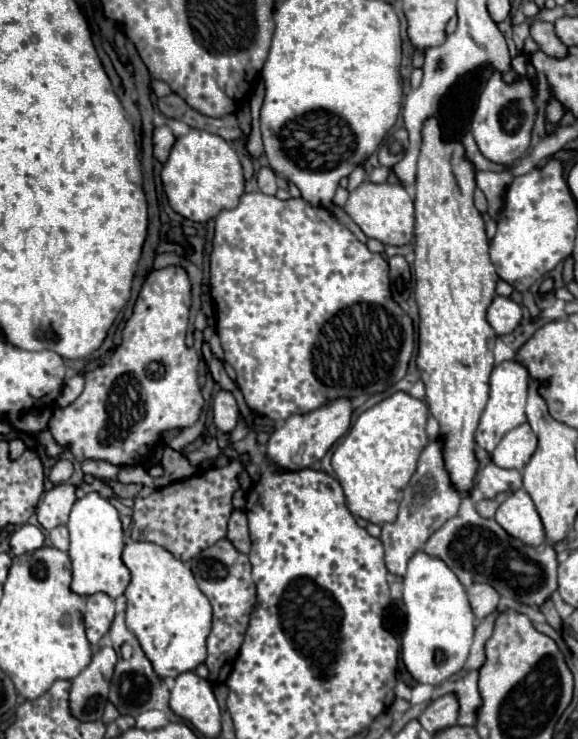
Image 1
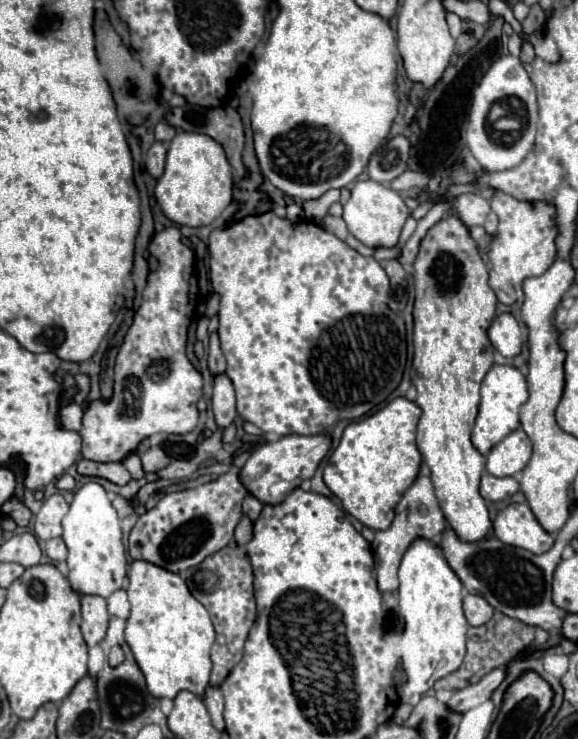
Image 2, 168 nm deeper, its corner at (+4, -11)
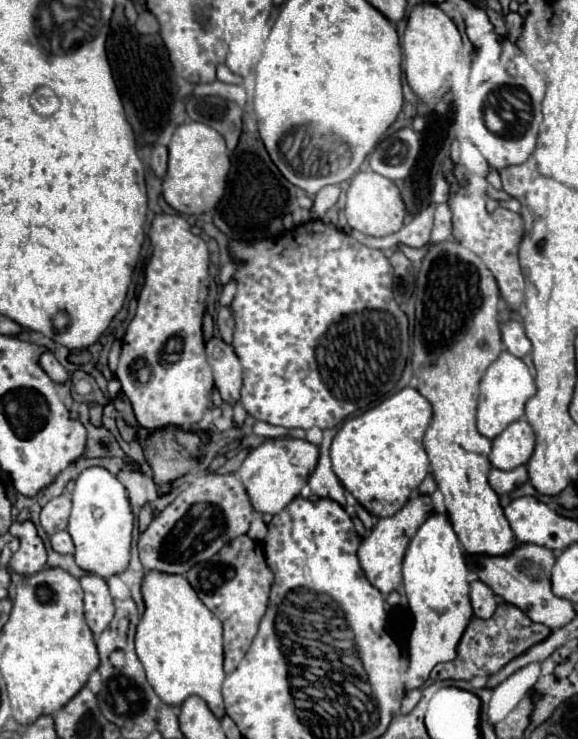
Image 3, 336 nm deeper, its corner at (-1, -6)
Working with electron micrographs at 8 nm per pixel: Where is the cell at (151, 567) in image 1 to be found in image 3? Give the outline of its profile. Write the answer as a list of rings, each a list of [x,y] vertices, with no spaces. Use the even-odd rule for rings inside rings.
[[[147,570],[141,594],[145,612],[139,620],[135,634],[135,650],[147,672],[155,694],[171,706],[181,706],[187,696],[199,696],[207,702],[209,710],[223,718],[223,696],[221,686],[225,680],[223,672],[223,628],[219,618],[199,600],[185,576],[163,574]]]

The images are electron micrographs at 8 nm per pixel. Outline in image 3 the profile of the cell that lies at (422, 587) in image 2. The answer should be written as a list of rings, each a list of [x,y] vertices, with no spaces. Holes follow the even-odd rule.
[[[435,512],[421,524],[405,552],[403,578],[409,608],[415,618],[409,638],[409,668],[405,674],[405,690],[409,692],[421,688],[437,664],[455,658],[459,638],[473,618],[469,604],[469,568],[447,516]]]

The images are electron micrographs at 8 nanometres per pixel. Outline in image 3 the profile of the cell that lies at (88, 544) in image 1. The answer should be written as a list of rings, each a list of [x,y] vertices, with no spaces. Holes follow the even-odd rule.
[[[99,466],[87,468],[75,480],[71,500],[73,500],[73,508],[71,508],[67,532],[71,534],[75,544],[73,558],[77,566],[105,580],[125,572],[131,558],[133,514],[121,482],[105,468],[99,468]]]

